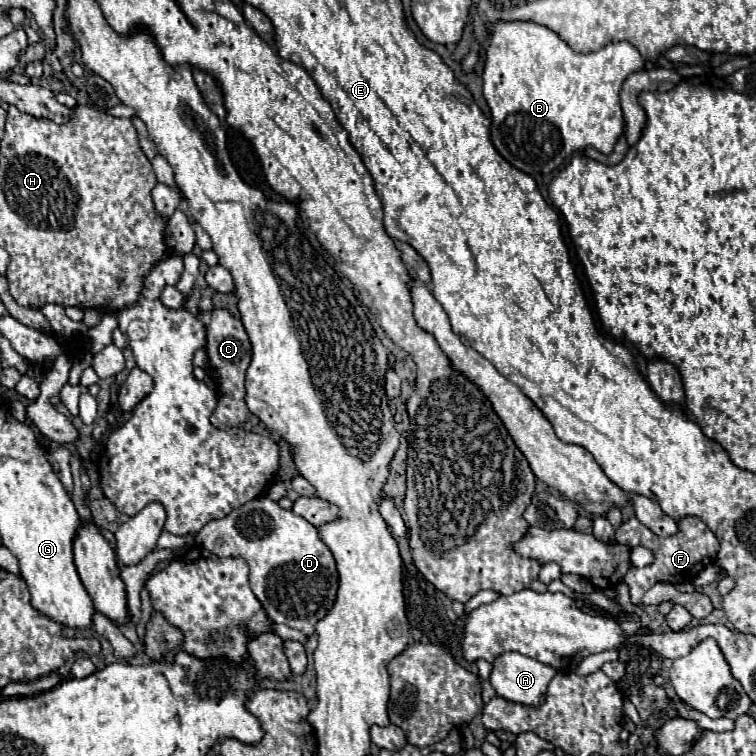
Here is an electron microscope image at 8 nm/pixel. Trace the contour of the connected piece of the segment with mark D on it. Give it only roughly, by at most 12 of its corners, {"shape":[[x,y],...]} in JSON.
{"shape":[[269,498],[195,544],[243,556],[275,624],[311,636],[339,574],[313,524]]}

